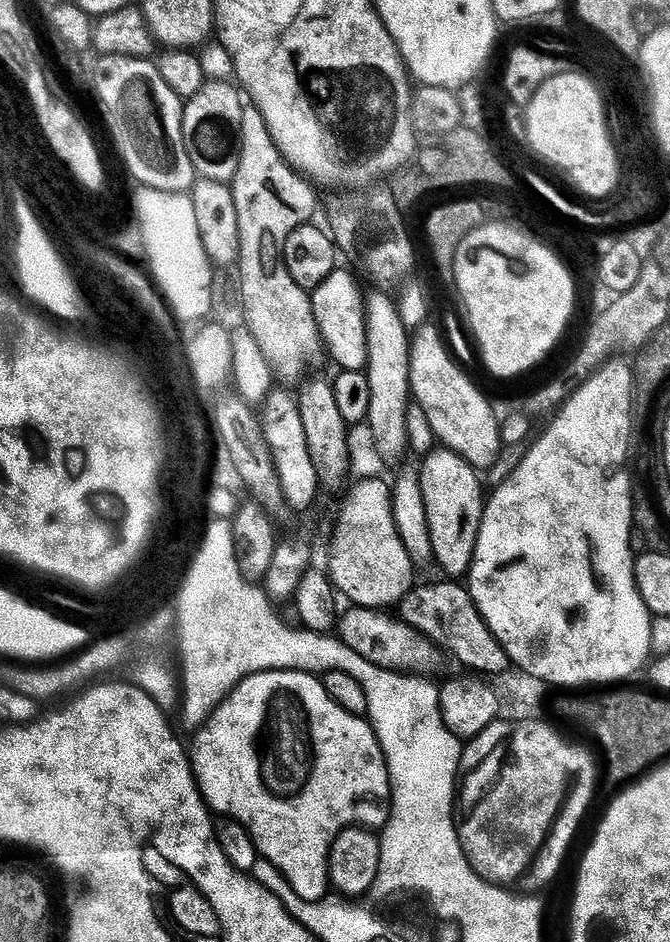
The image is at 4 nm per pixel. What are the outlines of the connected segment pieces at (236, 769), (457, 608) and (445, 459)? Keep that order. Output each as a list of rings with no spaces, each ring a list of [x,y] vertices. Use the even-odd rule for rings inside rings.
[[[278,671],[278,672],[259,672],[258,674],[254,674],[253,676],[248,676],[244,679],[243,682],[237,686],[235,691],[228,696],[228,699],[224,701],[223,704],[220,705],[219,708],[215,709],[211,713],[210,719],[207,721],[208,725],[205,726],[204,729],[201,730],[200,733],[196,736],[196,749],[191,749],[190,759],[192,761],[192,773],[196,776],[196,782],[200,785],[200,794],[204,798],[205,805],[213,813],[221,812],[219,815],[224,818],[231,817],[231,819],[236,820],[243,828],[248,829],[248,833],[252,835],[252,841],[256,843],[257,853],[263,859],[270,861],[277,870],[279,870],[283,876],[290,882],[290,886],[297,892],[302,900],[323,900],[325,897],[329,895],[330,892],[330,877],[328,874],[328,856],[332,853],[332,844],[338,838],[338,834],[344,828],[351,828],[356,825],[363,826],[365,828],[370,828],[373,830],[383,829],[384,825],[388,823],[388,816],[392,813],[392,783],[390,782],[390,774],[388,773],[388,767],[386,766],[386,758],[384,757],[384,751],[382,750],[382,746],[378,742],[378,738],[376,737],[376,732],[373,730],[371,723],[365,717],[355,716],[354,714],[350,714],[346,710],[342,710],[342,706],[338,706],[338,702],[334,702],[334,698],[330,698],[330,694],[326,694],[326,690],[324,689],[323,679],[319,676],[312,675],[311,672],[286,672],[286,671]]]
[[[444,583],[448,584],[428,584],[425,588],[413,587],[398,606],[399,619],[412,628],[417,628],[439,649],[445,648],[466,667],[473,668],[476,671],[473,673],[485,672],[489,678],[495,678],[509,671],[513,667],[512,660],[482,618],[472,593],[463,583]]]
[[[436,450],[425,460],[428,461],[418,473],[418,481],[425,502],[435,567],[440,567],[448,578],[467,577],[472,570],[478,534],[484,521],[486,491],[476,477],[479,476],[477,469],[470,467],[457,452]]]

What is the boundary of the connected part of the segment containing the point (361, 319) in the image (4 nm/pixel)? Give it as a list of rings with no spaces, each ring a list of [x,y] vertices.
[[[337,270],[312,293],[314,318],[320,327],[325,349],[337,360],[345,372],[364,372],[368,367],[368,330],[366,328],[366,296],[360,293],[360,284],[348,272]]]

